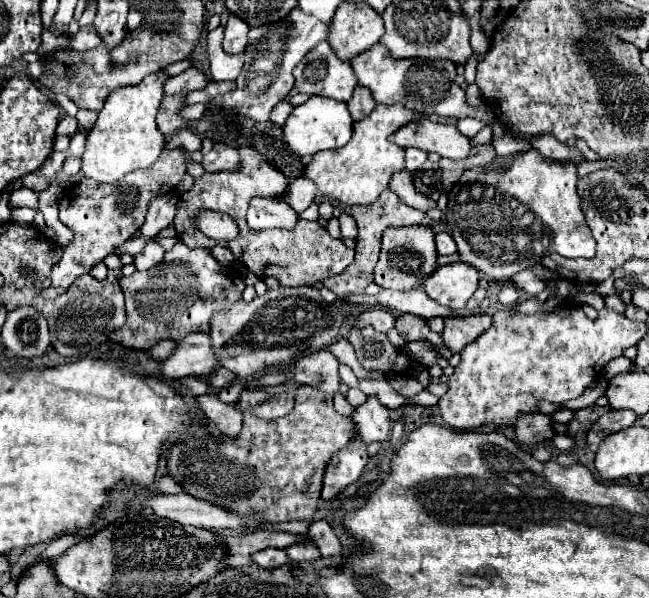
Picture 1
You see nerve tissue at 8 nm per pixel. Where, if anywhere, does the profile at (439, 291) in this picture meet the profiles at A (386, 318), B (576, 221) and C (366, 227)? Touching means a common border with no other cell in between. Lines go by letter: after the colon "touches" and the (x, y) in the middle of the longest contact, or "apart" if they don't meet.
A: apart
B: touches (471, 266)
C: apart

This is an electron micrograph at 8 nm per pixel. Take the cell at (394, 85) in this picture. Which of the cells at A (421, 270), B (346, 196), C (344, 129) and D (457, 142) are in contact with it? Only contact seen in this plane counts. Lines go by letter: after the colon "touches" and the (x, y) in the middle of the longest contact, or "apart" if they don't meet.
A: apart
B: touches (403, 105)
C: apart
D: touches (434, 117)

